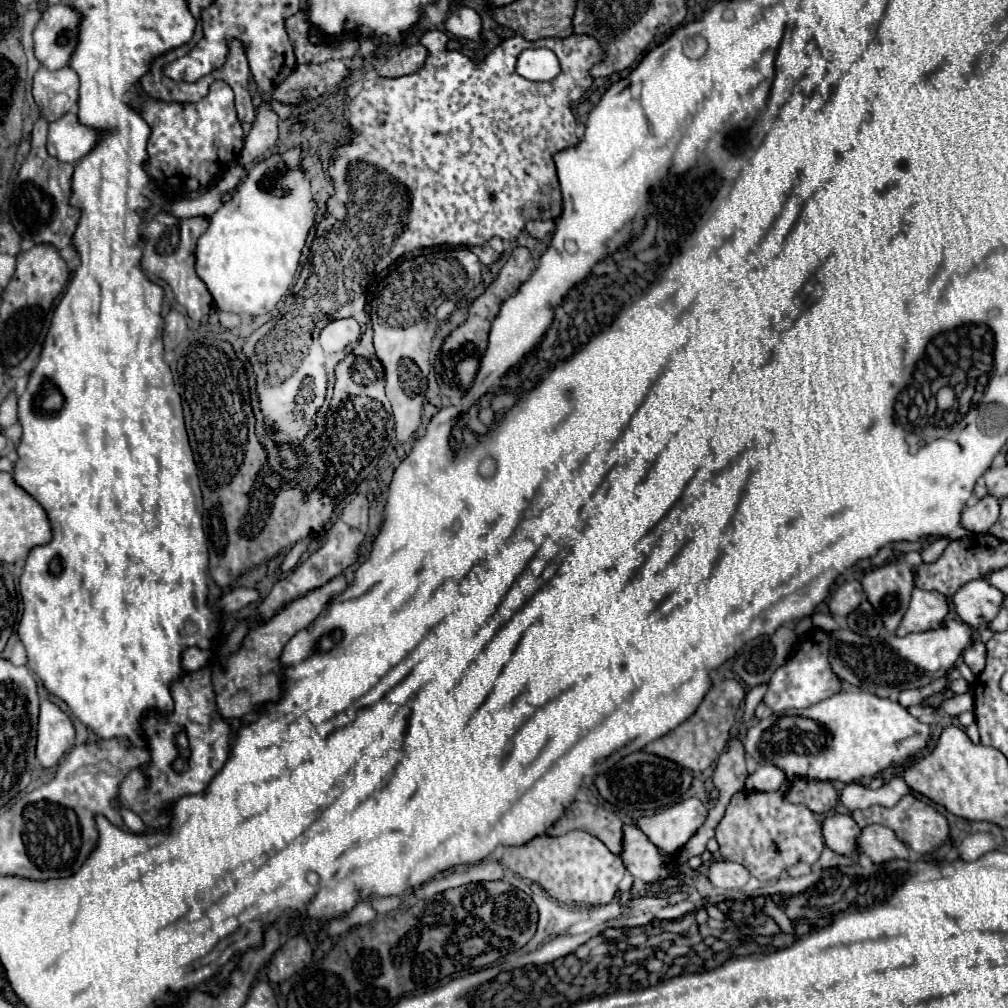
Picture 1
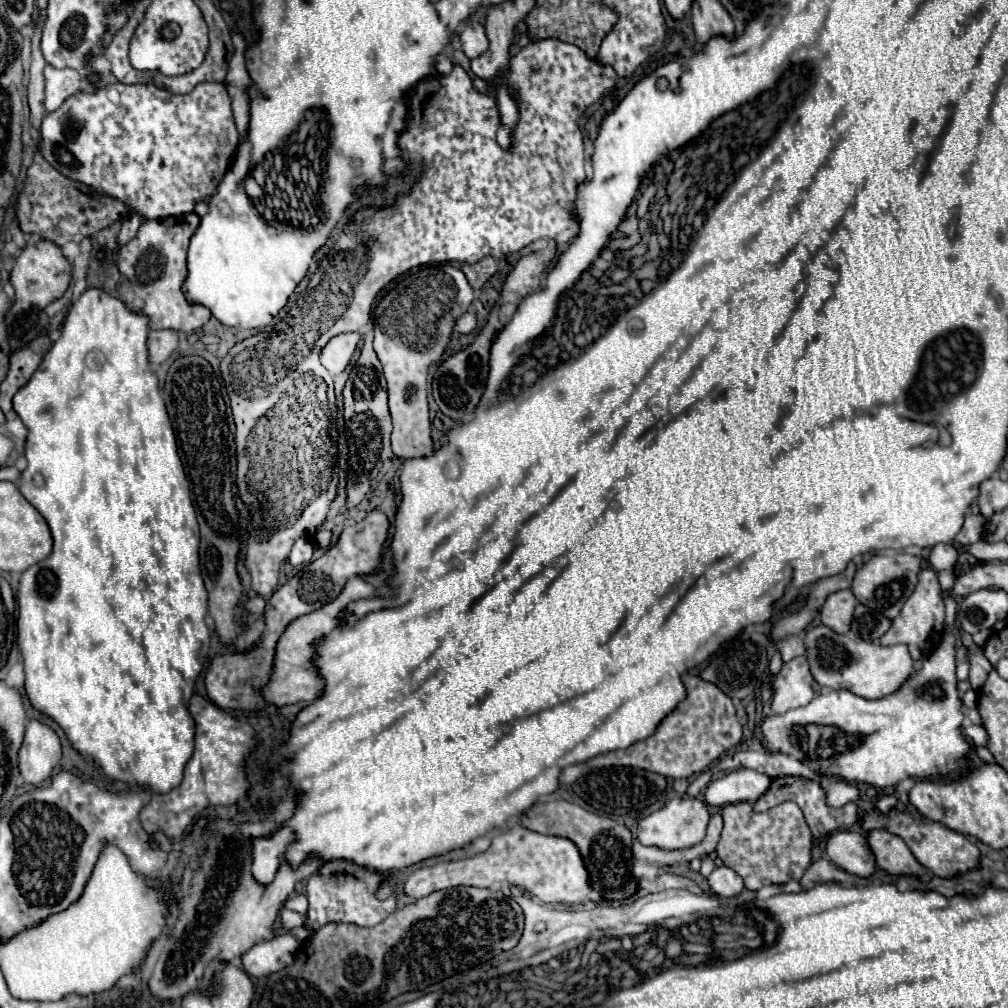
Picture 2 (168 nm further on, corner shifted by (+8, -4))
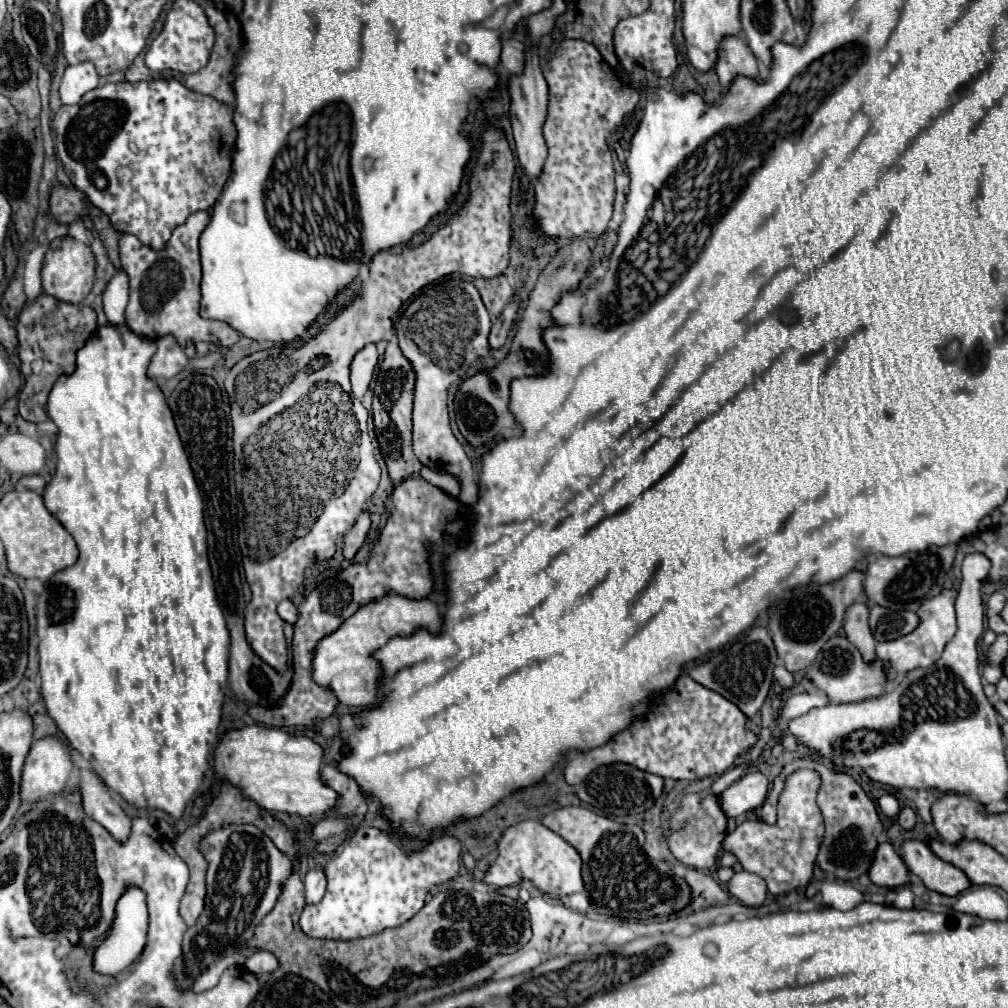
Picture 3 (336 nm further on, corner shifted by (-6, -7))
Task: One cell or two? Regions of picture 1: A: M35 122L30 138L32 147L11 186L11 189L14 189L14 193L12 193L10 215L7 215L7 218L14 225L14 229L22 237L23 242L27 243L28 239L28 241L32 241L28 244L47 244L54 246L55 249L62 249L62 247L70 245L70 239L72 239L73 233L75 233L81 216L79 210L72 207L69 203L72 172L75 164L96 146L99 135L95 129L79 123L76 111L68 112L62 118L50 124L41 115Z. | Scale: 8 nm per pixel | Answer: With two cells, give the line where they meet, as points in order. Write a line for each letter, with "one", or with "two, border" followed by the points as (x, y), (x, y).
A: two, border (49, 124), (45, 142), (47, 152), (59, 160), (74, 164)

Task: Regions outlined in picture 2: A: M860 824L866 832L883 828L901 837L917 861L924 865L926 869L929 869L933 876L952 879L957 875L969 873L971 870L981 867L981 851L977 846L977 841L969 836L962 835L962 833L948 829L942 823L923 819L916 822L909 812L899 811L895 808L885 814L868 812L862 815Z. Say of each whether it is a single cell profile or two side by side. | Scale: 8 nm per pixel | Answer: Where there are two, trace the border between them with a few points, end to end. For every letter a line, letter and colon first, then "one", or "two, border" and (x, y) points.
A: one

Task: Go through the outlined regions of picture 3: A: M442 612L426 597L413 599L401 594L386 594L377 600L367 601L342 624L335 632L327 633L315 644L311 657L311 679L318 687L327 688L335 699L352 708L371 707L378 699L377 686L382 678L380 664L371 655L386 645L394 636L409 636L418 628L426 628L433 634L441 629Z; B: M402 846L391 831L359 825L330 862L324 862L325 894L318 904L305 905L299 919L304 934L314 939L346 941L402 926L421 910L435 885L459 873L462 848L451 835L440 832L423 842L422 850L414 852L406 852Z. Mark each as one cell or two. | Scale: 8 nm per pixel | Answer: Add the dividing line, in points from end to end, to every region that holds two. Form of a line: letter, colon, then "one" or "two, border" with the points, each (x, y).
A: one
B: one

